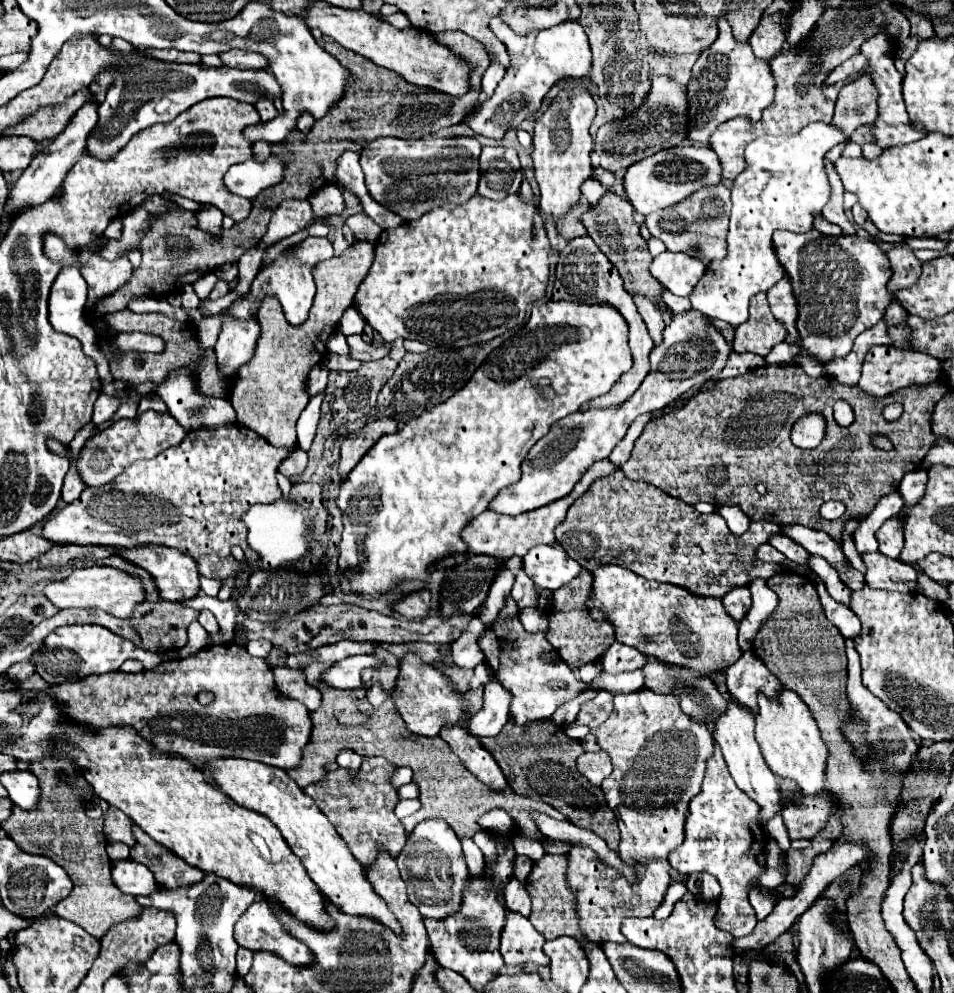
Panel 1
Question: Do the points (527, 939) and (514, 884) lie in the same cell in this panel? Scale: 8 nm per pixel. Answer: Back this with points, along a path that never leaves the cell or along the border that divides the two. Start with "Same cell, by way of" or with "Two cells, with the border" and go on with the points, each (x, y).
Two cells, with the border (505, 885), (505, 901), (508, 905), (508, 908), (510, 910), (515, 910), (517, 913), (520, 913), (522, 914), (522, 916), (528, 918)

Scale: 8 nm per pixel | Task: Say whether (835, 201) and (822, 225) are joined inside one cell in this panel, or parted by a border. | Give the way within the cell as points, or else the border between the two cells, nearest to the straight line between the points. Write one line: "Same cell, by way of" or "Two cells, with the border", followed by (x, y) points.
Two cells, with the border (821, 215), (826, 220), (828, 220), (828, 222), (833, 222), (834, 224), (841, 226), (844, 229), (844, 234)

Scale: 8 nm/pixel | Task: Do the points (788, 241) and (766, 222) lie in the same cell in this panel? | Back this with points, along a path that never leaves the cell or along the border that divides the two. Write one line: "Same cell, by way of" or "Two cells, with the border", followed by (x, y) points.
Two cells, with the border (787, 277), (786, 269), (782, 266), (774, 250), (773, 233), (775, 231), (804, 233), (814, 229)

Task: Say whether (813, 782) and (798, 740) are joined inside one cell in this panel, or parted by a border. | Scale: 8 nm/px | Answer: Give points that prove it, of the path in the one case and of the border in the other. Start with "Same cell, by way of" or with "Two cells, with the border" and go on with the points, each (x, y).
Same cell, by way of (805, 761)

